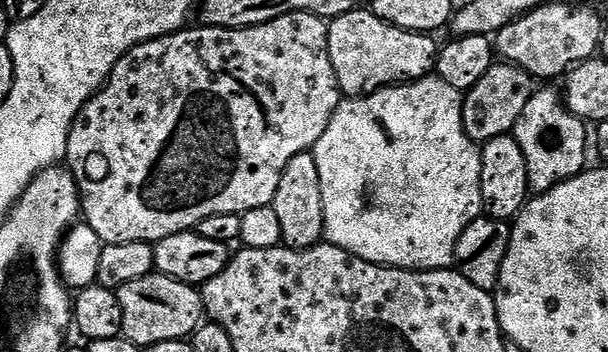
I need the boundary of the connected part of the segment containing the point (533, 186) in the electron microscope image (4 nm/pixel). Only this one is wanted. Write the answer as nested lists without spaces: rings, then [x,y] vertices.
[[[542,86],[534,91],[532,98],[528,98],[528,106],[524,106],[523,112],[520,113],[512,135],[526,159],[528,186],[531,193],[541,194],[552,190],[560,182],[578,176],[584,171],[587,167],[586,140],[588,144],[588,132],[586,136],[586,128],[587,125],[583,120],[567,110],[566,101],[561,91],[553,92],[550,86]]]

